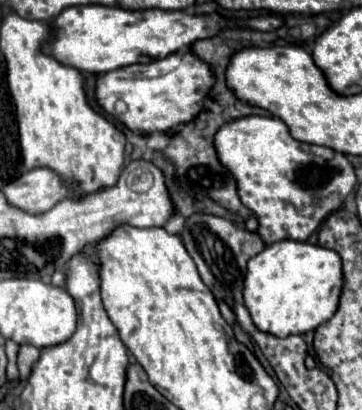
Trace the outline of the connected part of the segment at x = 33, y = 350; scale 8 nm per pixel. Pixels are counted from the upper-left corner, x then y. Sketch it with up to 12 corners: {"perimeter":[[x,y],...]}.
{"perimeter":[[20,346],[20,378],[28,378],[40,350],[36,346]]}

